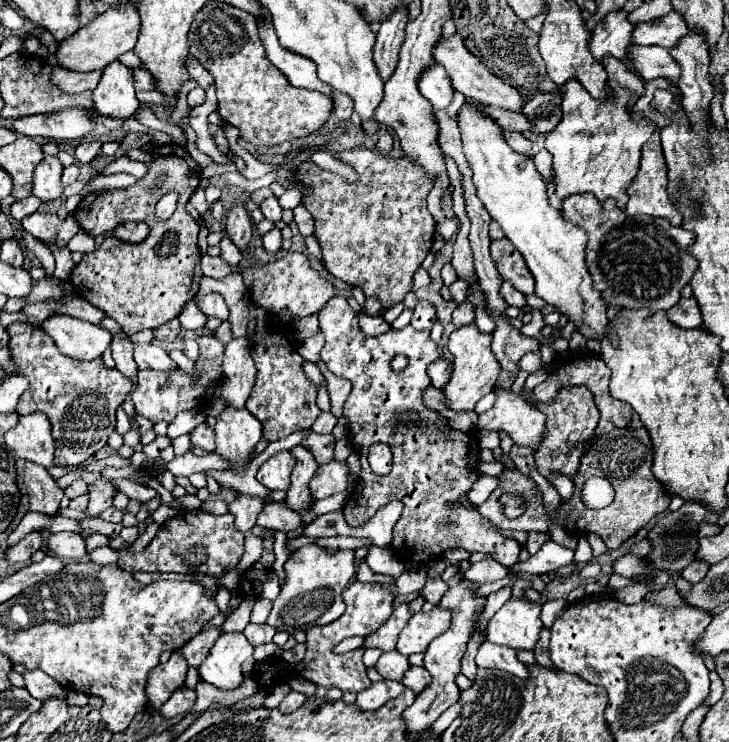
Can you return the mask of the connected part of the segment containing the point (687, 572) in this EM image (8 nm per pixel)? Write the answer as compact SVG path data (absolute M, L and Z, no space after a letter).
M693 561L689 567L683 569L681 577L683 577L685 581L689 581L689 583L699 583L699 581L705 577L707 569L709 569L709 565L703 565L703 561Z

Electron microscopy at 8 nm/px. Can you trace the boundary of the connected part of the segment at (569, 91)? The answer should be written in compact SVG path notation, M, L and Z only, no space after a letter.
M605 57L602 65L609 73L609 89L613 91L613 99L591 99L591 95L583 89L579 81L567 81L563 87L563 119L559 125L547 133L545 149L553 155L553 171L555 185L559 197L569 197L575 193L593 193L599 201L615 199L617 207L623 209L627 205L625 189L631 185L633 177L639 171L641 147L651 139L655 131L655 123L647 119L633 121L631 113L625 109L627 97L631 93L643 95L643 79L631 77L627 73L625 63L611 61Z

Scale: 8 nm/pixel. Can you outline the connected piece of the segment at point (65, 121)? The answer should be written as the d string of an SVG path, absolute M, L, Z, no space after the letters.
M65 109L61 113L43 117L21 117L11 123L11 129L25 137L45 137L45 139L79 139L95 129L95 113L79 113L79 109Z

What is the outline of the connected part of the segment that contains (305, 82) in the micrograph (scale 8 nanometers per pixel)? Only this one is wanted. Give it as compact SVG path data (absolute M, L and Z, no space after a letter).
M265 11L265 19L259 21L259 33L261 33L261 41L265 45L269 61L287 77L287 81L293 87L313 89L313 91L331 95L333 89L327 87L323 81L319 81L319 77L315 73L315 65L311 65L311 61L307 61L305 57L299 57L295 53L287 53L287 49L283 49L277 43L275 29L271 29L271 17L267 17L267 11Z

